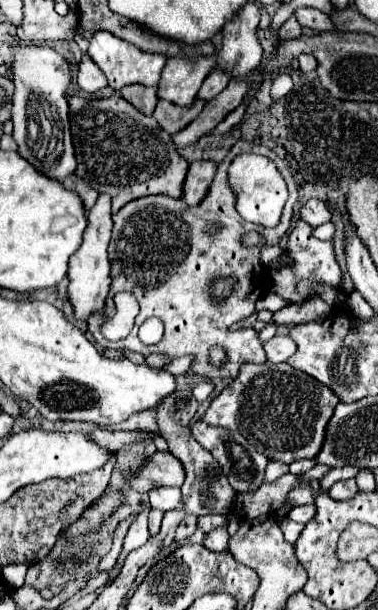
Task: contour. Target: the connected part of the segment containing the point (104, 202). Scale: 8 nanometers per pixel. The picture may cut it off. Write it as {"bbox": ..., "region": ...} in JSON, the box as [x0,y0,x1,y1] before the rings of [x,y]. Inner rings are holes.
{"bbox":[69,193,111,319],"region":[[[101,193],[91,207],[87,215],[87,227],[83,231],[83,243],[69,259],[69,301],[75,309],[77,319],[87,319],[93,311],[103,311],[105,297],[109,293],[111,277],[109,277],[109,257],[107,257],[107,245],[111,239],[111,197]]]}

